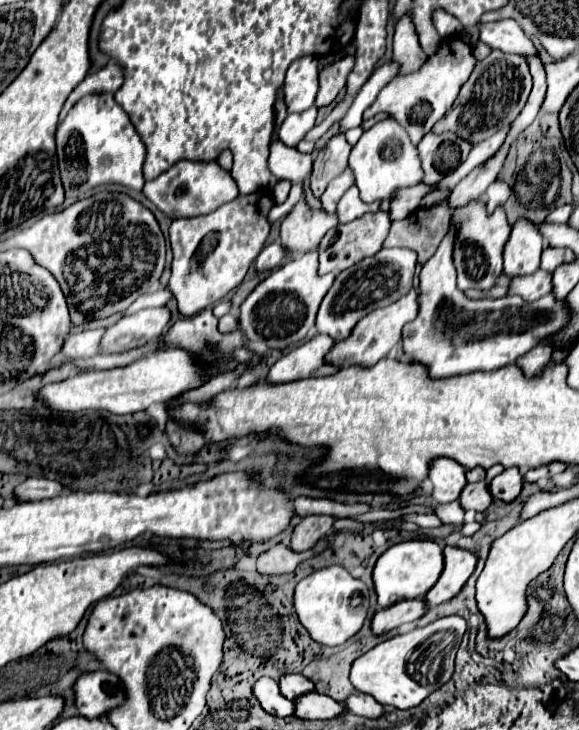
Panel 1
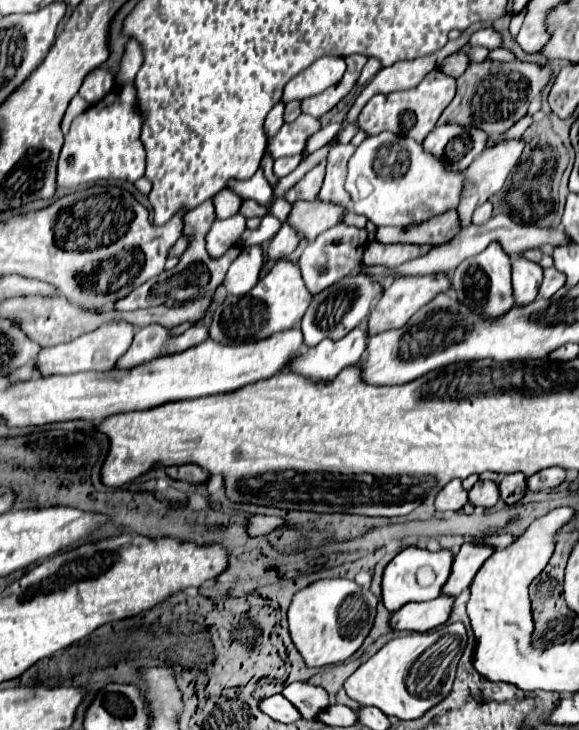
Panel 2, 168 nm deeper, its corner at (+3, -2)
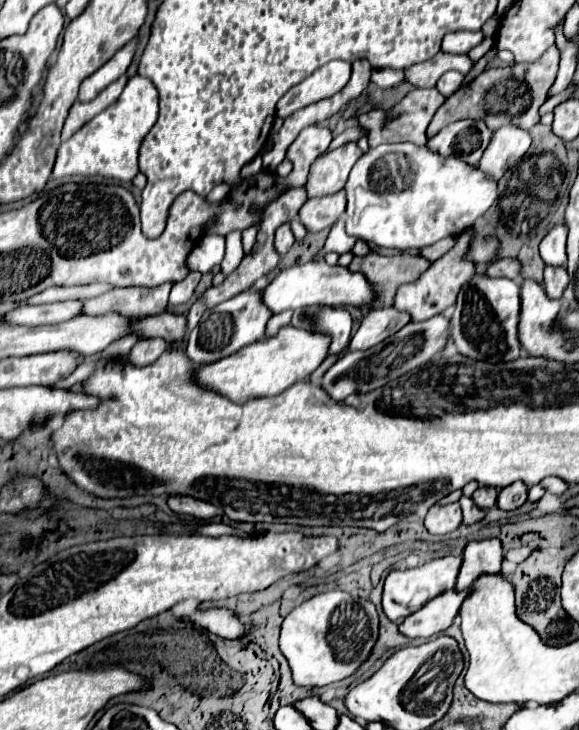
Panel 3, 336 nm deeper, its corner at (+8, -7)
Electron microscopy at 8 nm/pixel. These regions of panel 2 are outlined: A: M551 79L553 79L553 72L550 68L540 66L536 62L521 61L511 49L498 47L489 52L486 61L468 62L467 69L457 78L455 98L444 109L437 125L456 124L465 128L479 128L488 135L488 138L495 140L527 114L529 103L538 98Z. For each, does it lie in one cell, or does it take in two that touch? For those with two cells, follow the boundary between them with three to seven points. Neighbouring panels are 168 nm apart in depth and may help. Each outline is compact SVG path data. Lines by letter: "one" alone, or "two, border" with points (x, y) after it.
A: two, border (488, 59), (504, 62), (520, 60)

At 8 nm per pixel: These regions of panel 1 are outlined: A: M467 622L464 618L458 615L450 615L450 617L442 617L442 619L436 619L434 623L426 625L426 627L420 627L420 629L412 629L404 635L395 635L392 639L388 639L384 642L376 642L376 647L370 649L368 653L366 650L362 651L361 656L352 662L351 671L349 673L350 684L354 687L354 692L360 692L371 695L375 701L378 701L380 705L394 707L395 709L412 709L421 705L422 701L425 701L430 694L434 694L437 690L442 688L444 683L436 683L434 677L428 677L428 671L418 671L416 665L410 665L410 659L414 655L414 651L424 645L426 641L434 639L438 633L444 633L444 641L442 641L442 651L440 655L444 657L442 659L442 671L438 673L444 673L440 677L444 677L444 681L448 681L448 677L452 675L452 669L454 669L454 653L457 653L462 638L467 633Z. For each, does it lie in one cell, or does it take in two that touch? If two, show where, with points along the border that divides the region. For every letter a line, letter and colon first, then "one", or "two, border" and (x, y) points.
A: one

